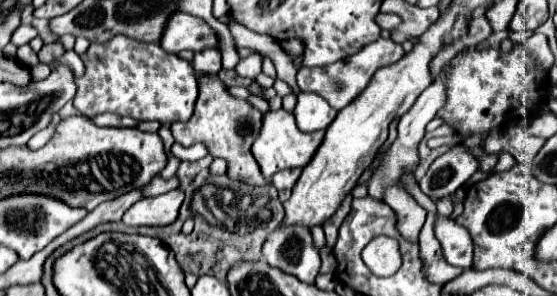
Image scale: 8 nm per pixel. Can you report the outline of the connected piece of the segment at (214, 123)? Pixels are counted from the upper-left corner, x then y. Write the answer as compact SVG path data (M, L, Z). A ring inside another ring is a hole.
M200 76L198 78L198 88L200 88L200 94L198 94L198 100L196 100L196 108L194 108L194 114L188 122L174 122L170 126L172 134L174 134L174 140L182 146L192 146L196 142L202 142L210 156L214 158L224 158L228 168L226 168L226 176L232 178L232 180L238 180L238 182L244 182L244 184L250 184L250 186L266 186L270 184L260 168L258 168L258 162L254 160L252 152L250 152L250 146L260 130L260 118L262 118L262 112L248 106L246 100L236 100L228 94L226 86L218 80L218 76Z

